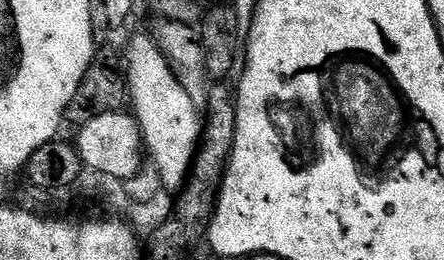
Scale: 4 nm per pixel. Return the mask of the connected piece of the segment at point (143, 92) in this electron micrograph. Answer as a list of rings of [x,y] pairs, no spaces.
[[[154,42],[148,44],[135,44],[131,48],[131,80],[129,76],[129,104],[132,104],[133,115],[139,125],[140,136],[143,138],[144,149],[151,158],[152,167],[158,170],[161,178],[162,189],[178,193],[190,173],[191,165],[194,163],[195,154],[199,150],[201,139],[201,111],[193,106],[192,99],[185,94],[181,83],[170,70],[170,64],[163,57],[161,50]]]

